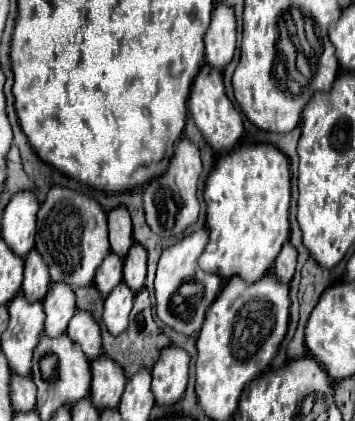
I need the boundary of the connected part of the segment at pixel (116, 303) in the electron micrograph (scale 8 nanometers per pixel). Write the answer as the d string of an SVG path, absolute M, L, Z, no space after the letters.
M121 282L119 286L113 288L113 292L105 298L105 310L103 310L103 322L107 330L113 336L119 336L127 324L129 324L129 312L133 306L135 294Z

